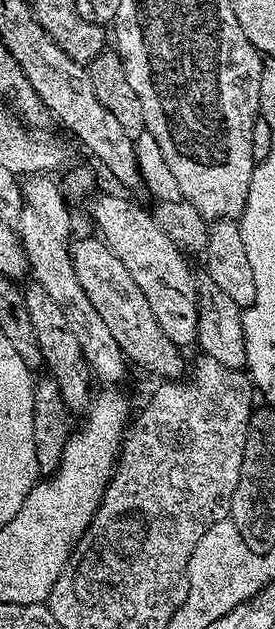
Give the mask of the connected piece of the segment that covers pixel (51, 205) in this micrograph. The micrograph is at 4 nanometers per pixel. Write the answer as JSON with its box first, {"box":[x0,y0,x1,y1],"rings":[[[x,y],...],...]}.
{"box":[16,174,128,386],"rings":[[[30,174],[21,181],[22,210],[18,213],[16,231],[22,237],[22,245],[30,263],[29,275],[56,301],[56,306],[64,310],[64,319],[72,329],[72,334],[80,342],[84,350],[84,358],[88,362],[91,373],[98,376],[106,386],[114,386],[126,376],[128,361],[122,348],[112,338],[104,318],[96,312],[96,306],[88,300],[84,286],[80,286],[80,278],[76,278],[76,270],[70,257],[70,208],[62,197],[62,192],[53,184],[51,177],[46,174]]]}

